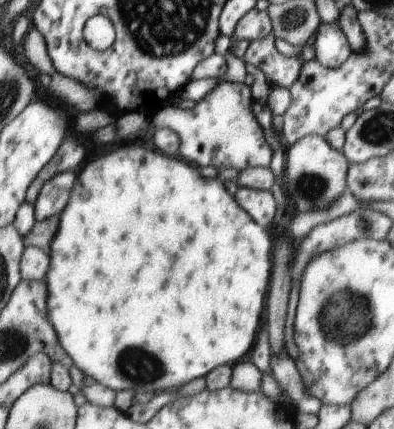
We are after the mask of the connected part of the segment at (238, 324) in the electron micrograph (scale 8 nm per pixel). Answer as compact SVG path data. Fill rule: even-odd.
M122 146L90 160L78 174L78 180L75 179L68 202L58 214L58 226L47 252L50 262L43 281L52 286L52 326L60 330L60 342L64 342L64 350L68 350L76 368L84 376L91 376L94 382L110 390L155 394L170 390L196 376L204 376L218 364L224 366L238 362L250 350L250 338L258 334L264 296L272 270L272 240L268 232L256 226L248 218L247 211L232 200L232 196L224 190L222 181L218 178L202 178L194 165L190 166L186 161L180 162L176 157L162 156L142 146Z

